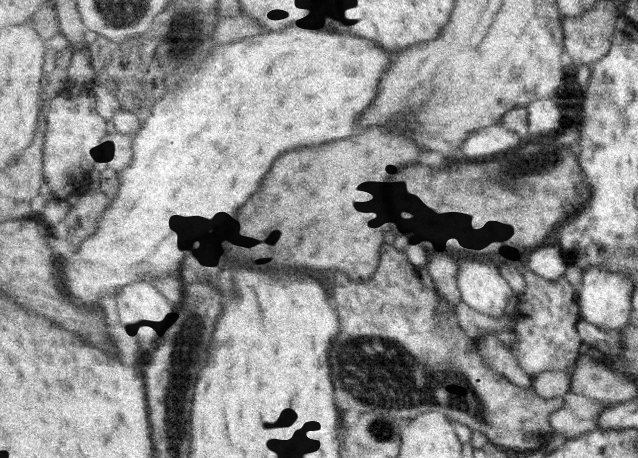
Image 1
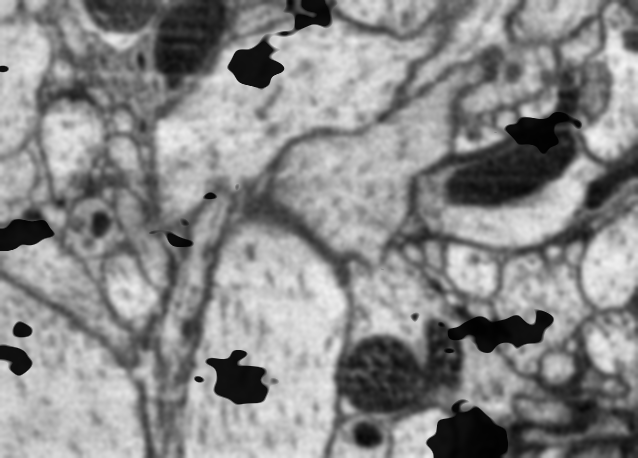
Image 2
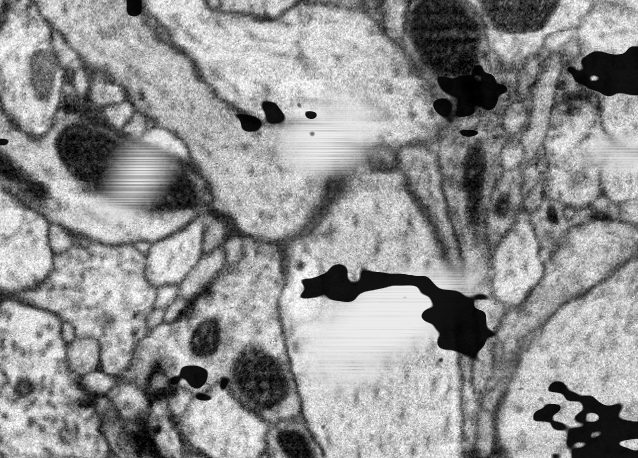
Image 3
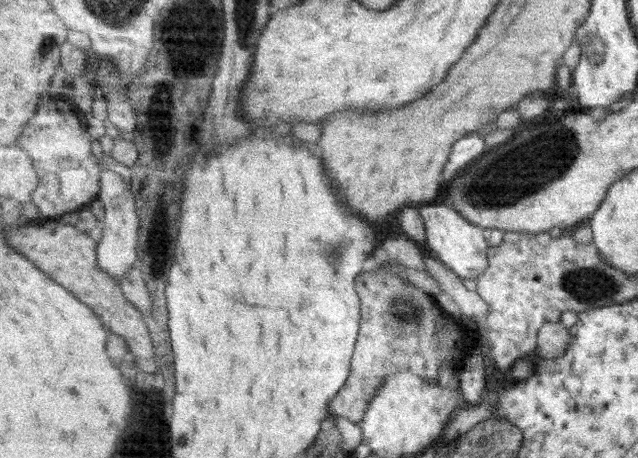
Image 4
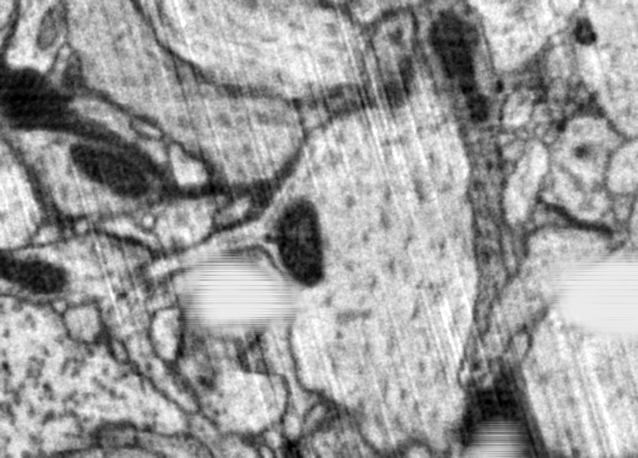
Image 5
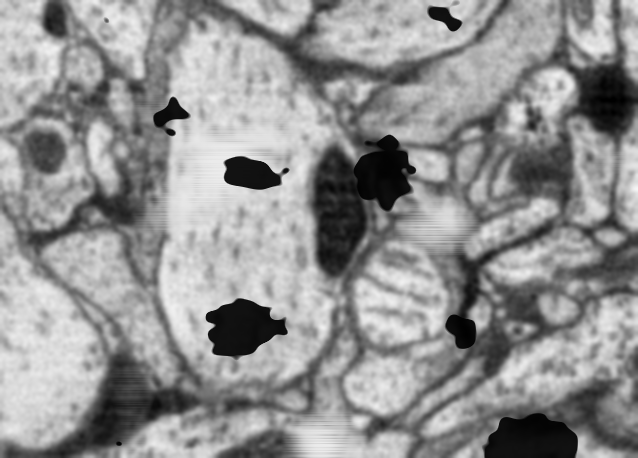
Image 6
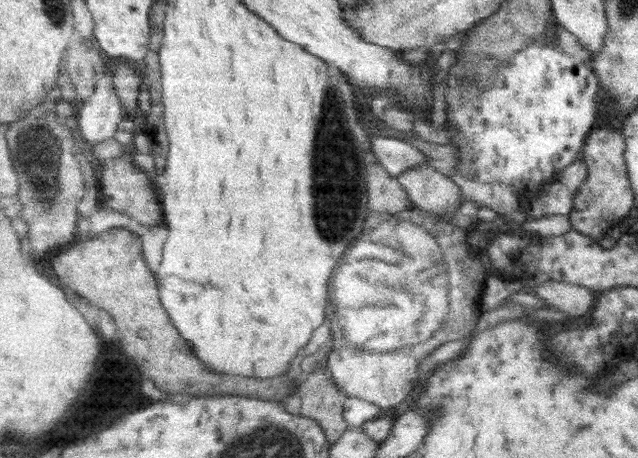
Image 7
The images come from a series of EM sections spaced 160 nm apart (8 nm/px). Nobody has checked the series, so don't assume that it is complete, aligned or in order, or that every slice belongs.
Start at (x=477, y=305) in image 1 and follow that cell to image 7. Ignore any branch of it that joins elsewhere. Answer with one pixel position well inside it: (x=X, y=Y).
(x=430, y=190)

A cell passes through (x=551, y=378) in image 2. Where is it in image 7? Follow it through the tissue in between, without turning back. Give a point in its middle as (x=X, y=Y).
(x=574, y=300)

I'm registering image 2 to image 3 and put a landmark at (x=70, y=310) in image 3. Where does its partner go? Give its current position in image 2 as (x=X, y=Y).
(x=567, y=310)

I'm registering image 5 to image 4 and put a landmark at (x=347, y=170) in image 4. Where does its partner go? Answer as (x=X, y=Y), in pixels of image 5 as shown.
(x=290, y=170)

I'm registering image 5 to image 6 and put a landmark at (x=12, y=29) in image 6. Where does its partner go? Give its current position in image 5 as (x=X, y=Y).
(x=625, y=29)

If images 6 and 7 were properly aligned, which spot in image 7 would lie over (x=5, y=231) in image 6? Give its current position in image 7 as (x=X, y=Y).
(x=5, y=231)

